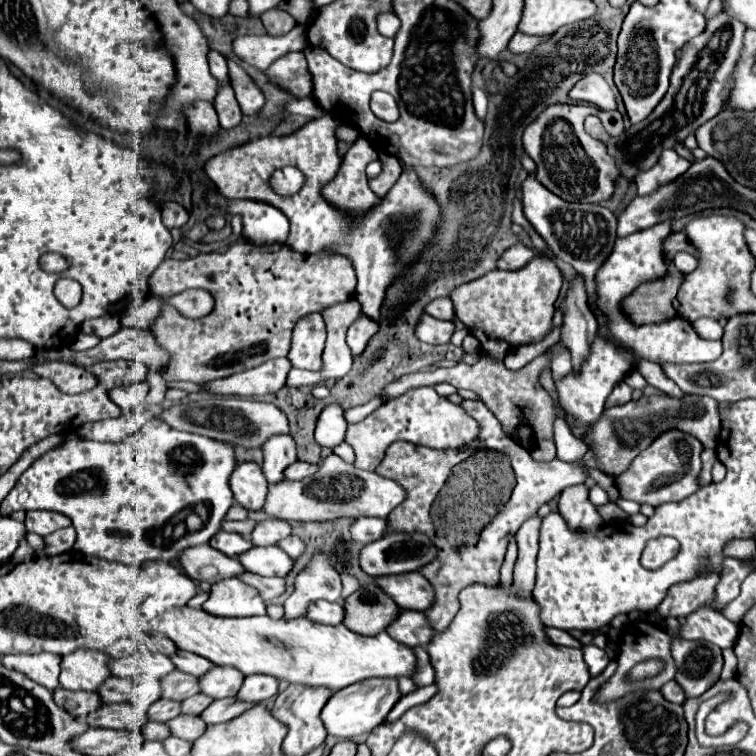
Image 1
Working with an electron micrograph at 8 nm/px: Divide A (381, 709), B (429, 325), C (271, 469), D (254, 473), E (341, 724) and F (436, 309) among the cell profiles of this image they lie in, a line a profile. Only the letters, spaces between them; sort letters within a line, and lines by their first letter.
A E
B
C
D
F

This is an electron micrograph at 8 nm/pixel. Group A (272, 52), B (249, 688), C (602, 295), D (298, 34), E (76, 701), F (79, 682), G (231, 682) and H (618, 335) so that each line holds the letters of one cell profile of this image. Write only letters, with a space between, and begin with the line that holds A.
A D
B
C H
E
F
G

